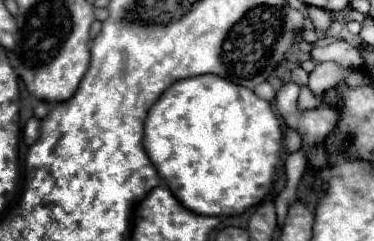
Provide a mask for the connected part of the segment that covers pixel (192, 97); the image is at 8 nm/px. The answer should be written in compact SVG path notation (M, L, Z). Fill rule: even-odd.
M198 75L176 81L148 111L144 121L144 149L174 197L198 215L238 215L258 205L272 187L282 125L272 105L252 89L218 75Z

